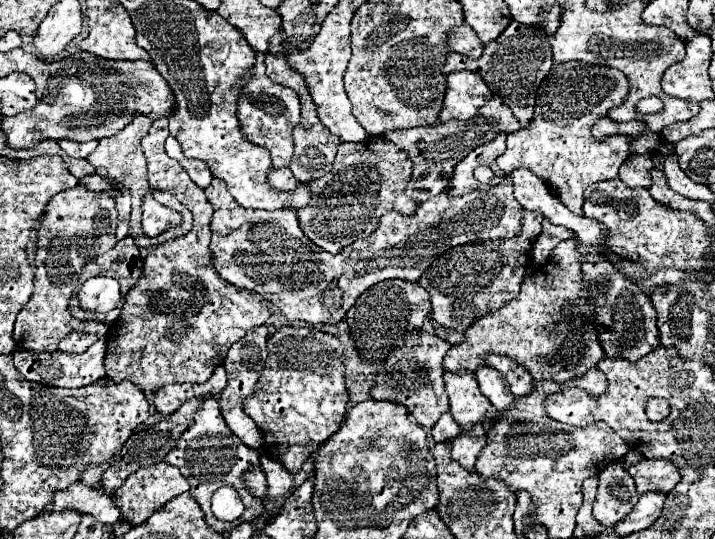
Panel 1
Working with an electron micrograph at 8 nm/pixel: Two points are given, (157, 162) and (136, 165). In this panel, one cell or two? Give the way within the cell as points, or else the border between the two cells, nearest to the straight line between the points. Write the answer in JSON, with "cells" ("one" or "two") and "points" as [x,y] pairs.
{"cells":"two","points":[[186,209],[171,193],[151,190],[149,186],[147,159],[141,148],[141,142],[148,134],[153,120]]}

